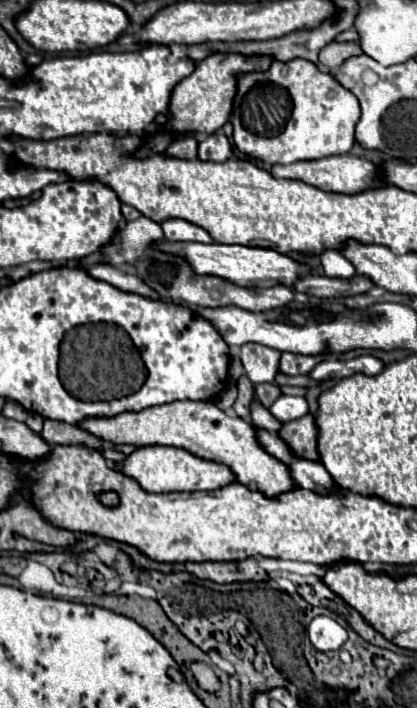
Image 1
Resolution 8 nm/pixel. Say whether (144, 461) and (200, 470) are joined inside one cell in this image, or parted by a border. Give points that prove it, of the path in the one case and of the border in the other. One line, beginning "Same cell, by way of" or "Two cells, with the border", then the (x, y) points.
Same cell, by way of (178, 457)

